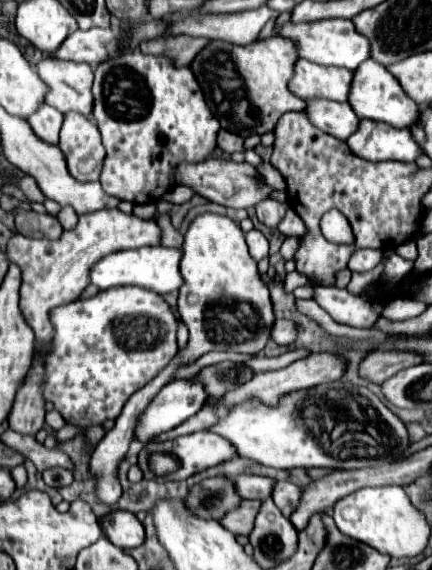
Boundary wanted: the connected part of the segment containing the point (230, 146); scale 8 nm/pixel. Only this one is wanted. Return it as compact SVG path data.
M220 129L220 133L218 133L218 147L220 147L222 151L226 151L226 153L244 151L244 137Z

